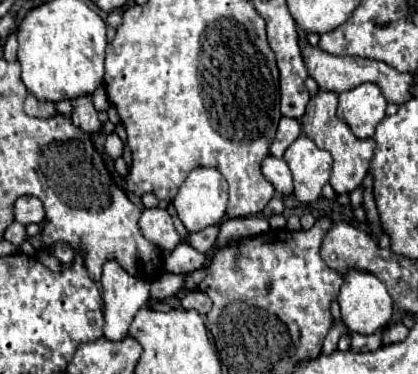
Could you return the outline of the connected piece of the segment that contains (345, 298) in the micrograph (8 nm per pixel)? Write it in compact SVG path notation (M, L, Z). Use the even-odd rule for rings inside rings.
M347 271L345 283L341 285L339 293L339 307L341 307L341 321L351 333L361 333L361 335L371 335L387 325L393 313L393 301L387 293L387 287L371 273L361 273L361 271Z

